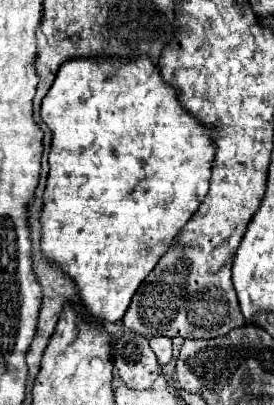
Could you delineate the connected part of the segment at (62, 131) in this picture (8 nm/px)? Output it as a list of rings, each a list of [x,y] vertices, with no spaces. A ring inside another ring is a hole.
[[[140,57],[138,61],[86,61],[86,59],[74,59],[62,65],[58,71],[58,77],[54,85],[50,87],[48,95],[42,99],[42,121],[52,131],[52,145],[50,145],[50,173],[44,189],[44,205],[40,213],[40,249],[48,263],[48,267],[62,269],[78,287],[78,295],[82,299],[84,309],[90,313],[94,321],[100,323],[118,323],[122,321],[132,295],[136,293],[138,285],[146,279],[146,275],[156,267],[160,257],[168,251],[172,245],[172,239],[180,233],[180,229],[186,225],[186,221],[194,215],[198,205],[202,203],[204,195],[208,193],[208,181],[210,181],[210,163],[214,157],[214,145],[210,141],[210,133],[202,129],[176,101],[176,91],[166,85],[160,77],[158,67],[148,59]]]

